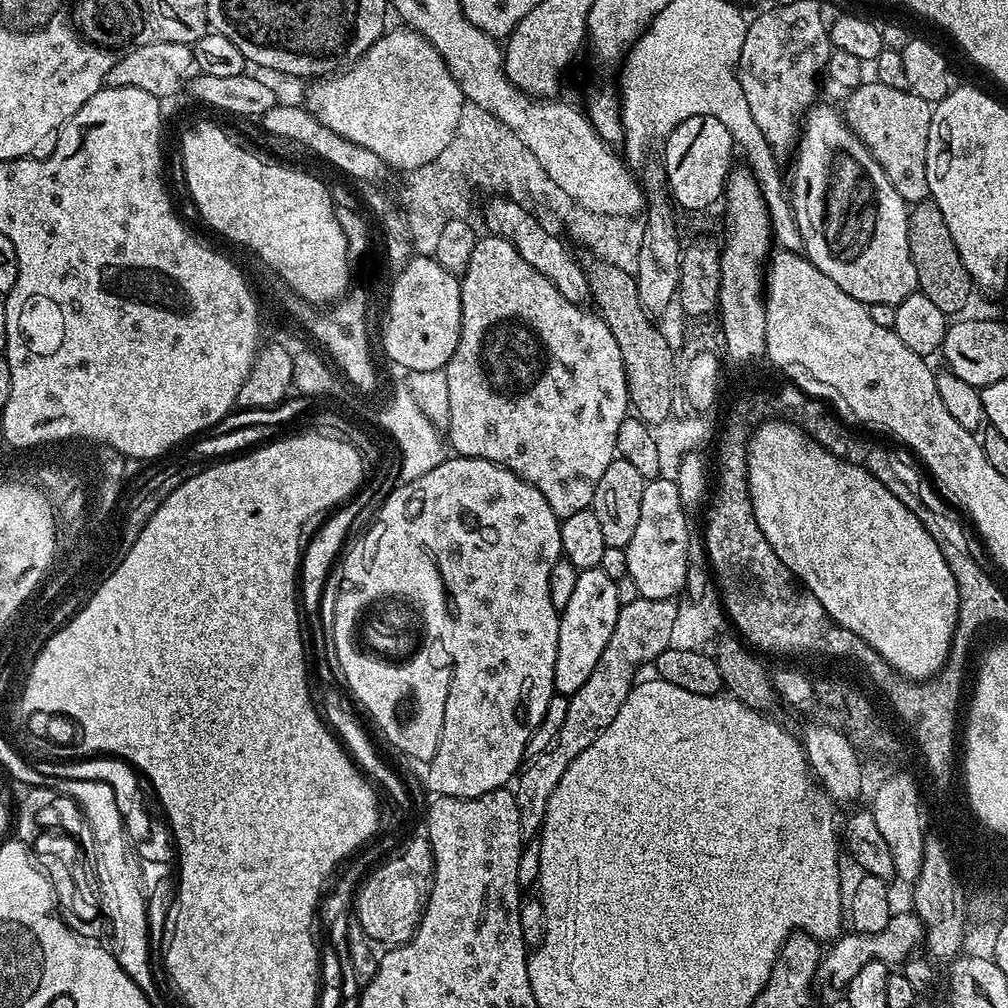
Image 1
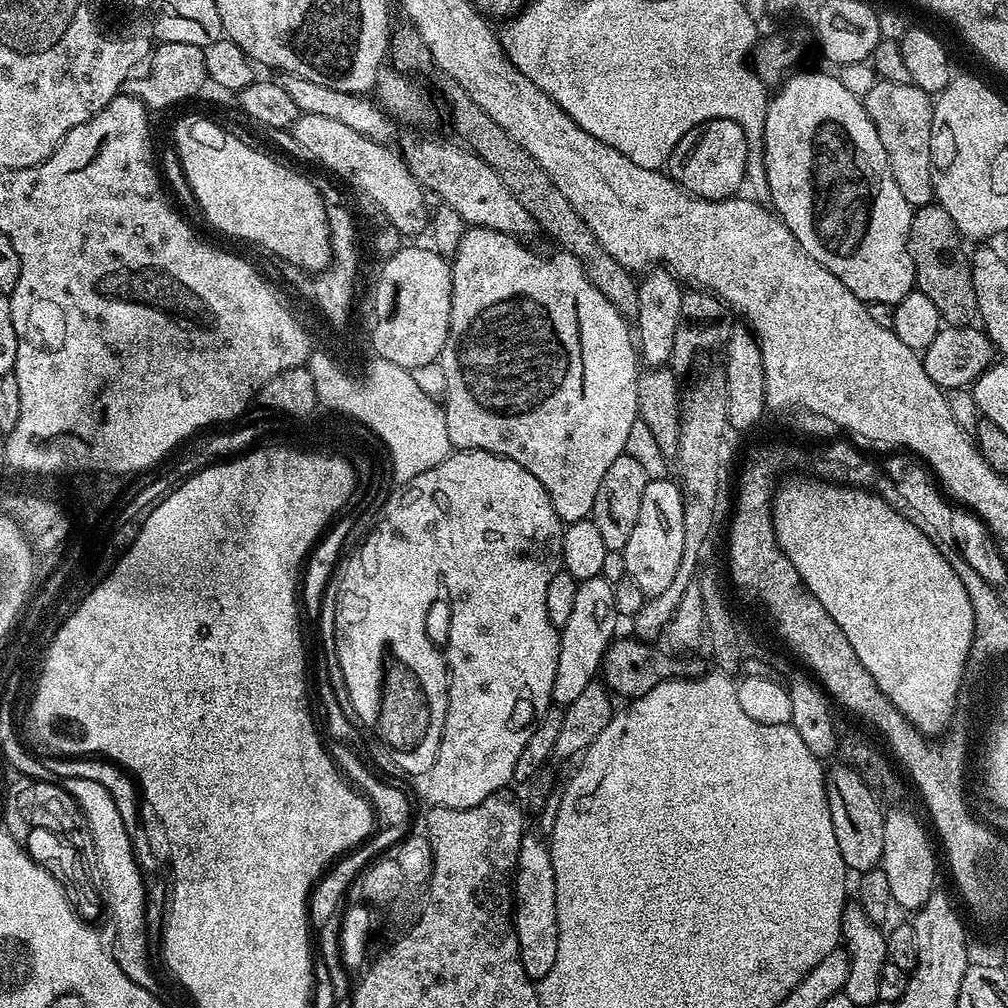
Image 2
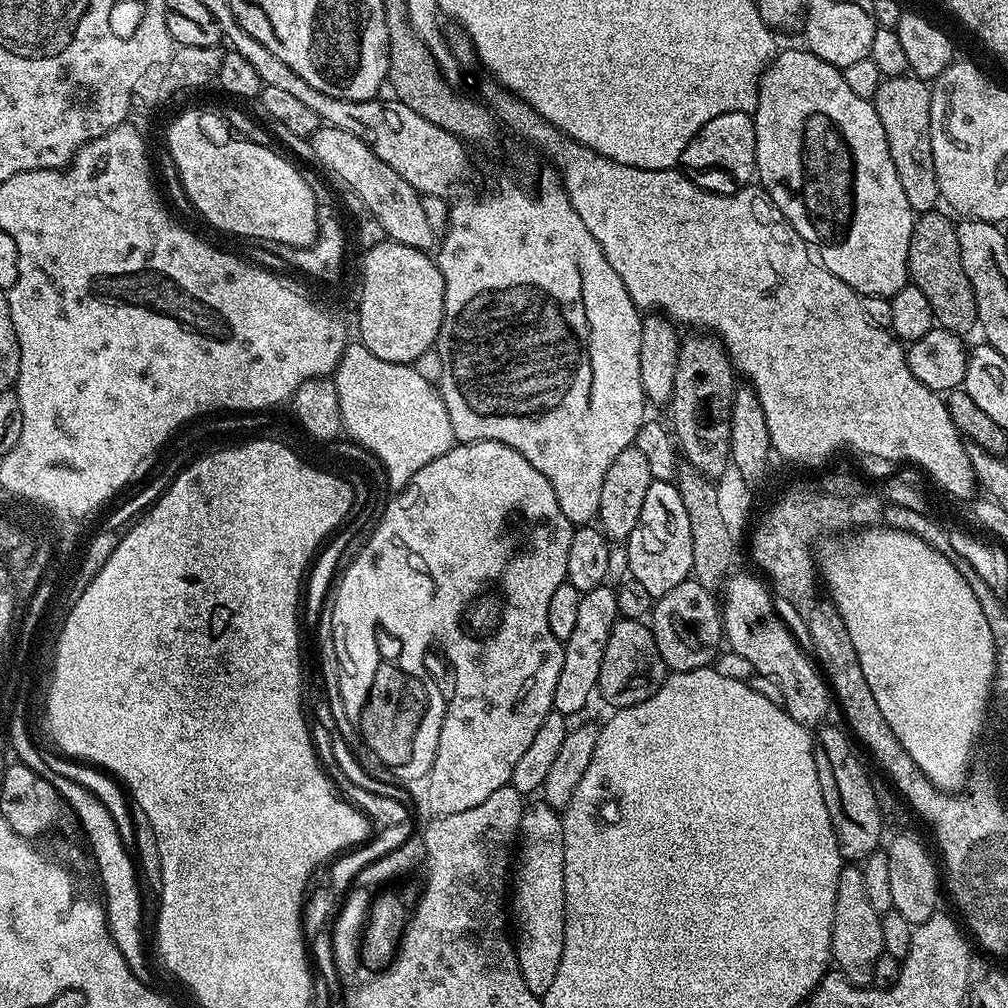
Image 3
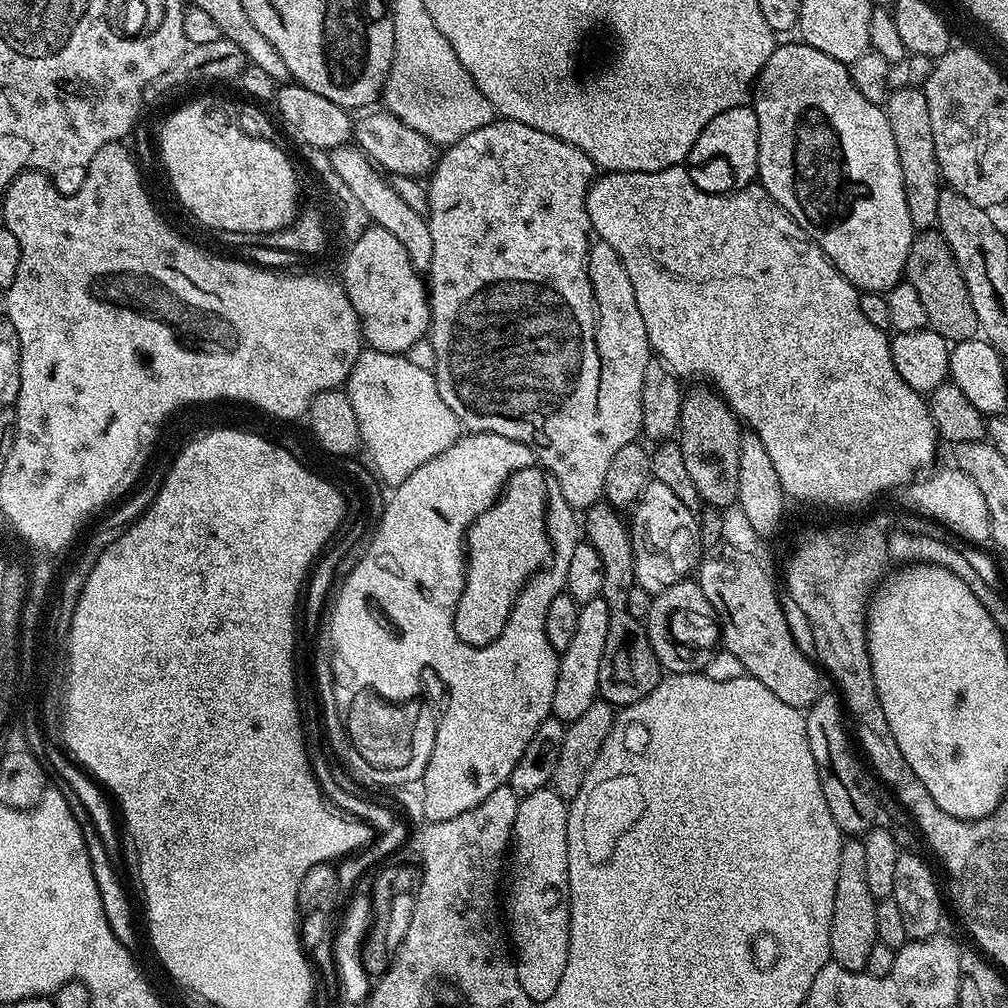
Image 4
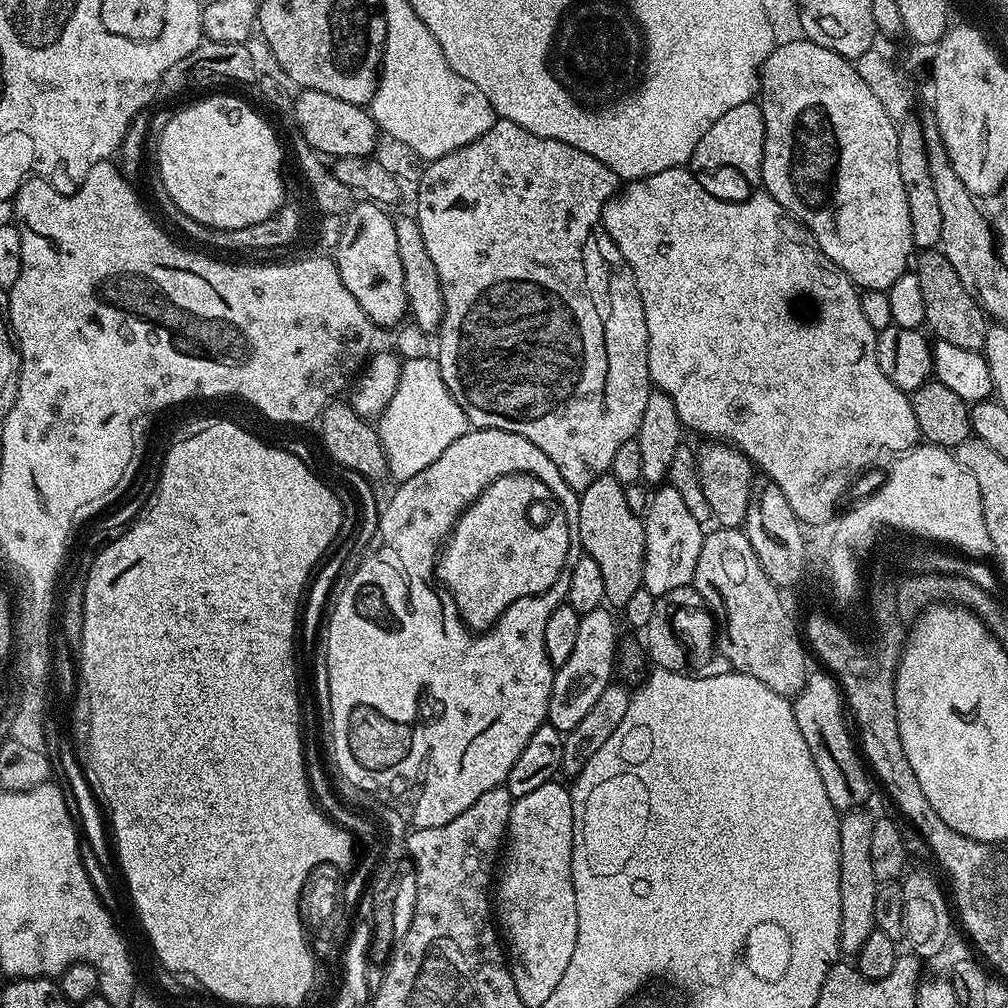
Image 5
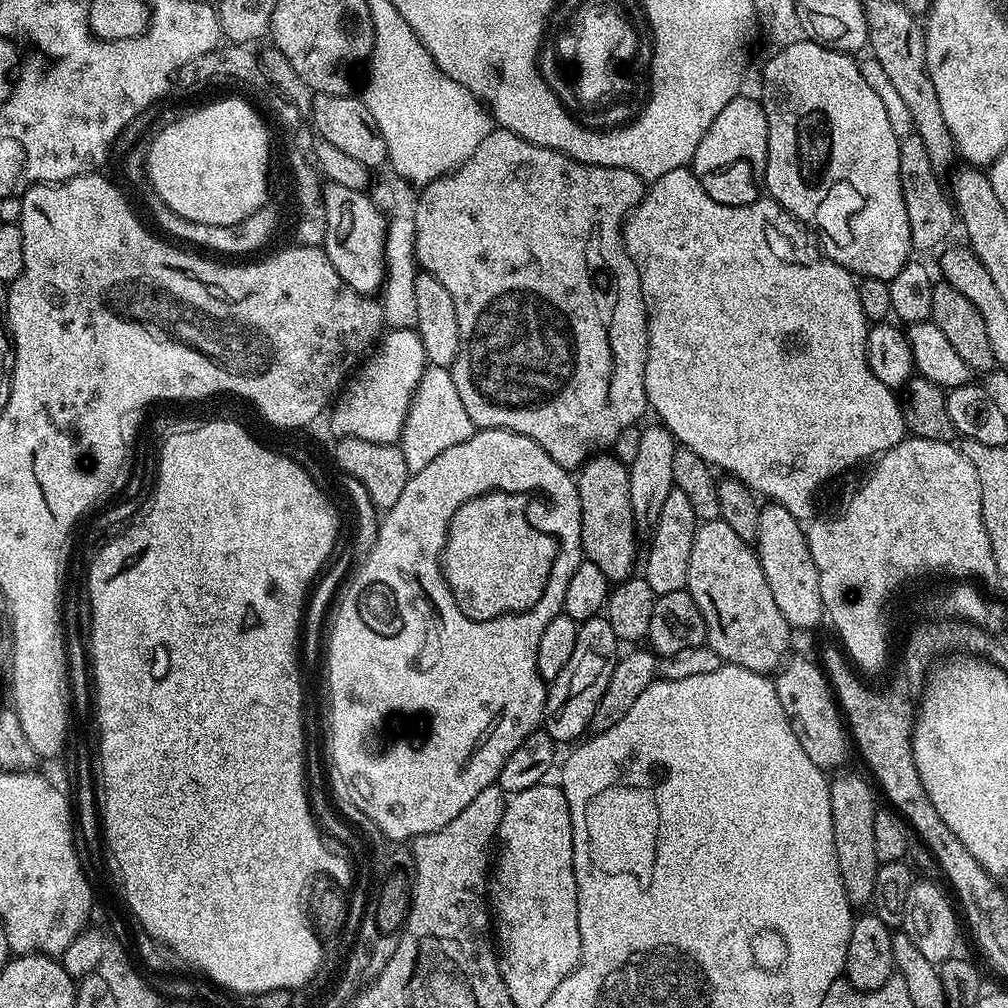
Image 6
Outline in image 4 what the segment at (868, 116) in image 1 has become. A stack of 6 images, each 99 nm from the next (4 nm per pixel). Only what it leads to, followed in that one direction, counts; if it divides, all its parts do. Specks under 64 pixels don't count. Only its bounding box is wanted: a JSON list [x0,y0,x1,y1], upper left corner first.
[886,87,942,232]

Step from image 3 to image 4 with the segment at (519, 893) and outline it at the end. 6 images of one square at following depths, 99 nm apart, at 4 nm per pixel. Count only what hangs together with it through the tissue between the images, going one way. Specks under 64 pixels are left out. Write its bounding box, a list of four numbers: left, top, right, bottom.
[506,786,570,1006]

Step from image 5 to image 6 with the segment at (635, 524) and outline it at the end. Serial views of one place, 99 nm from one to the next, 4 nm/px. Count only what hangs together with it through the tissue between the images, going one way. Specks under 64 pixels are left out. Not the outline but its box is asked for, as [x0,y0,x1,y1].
[575,454,638,584]

